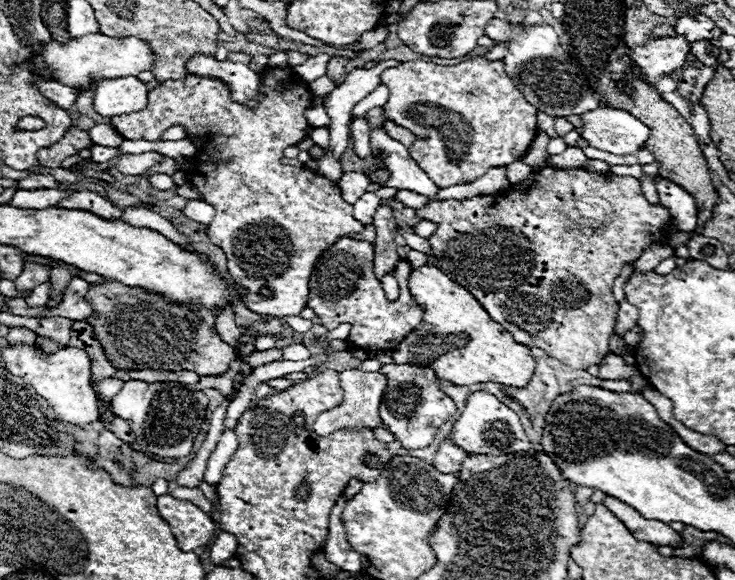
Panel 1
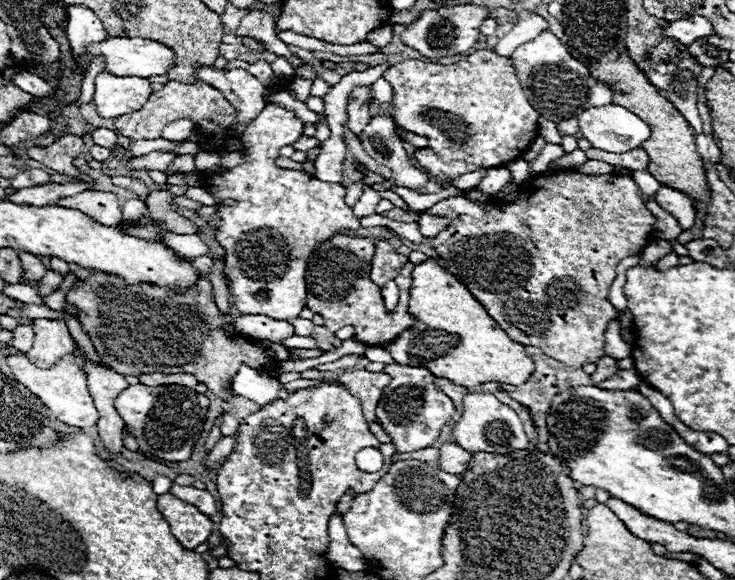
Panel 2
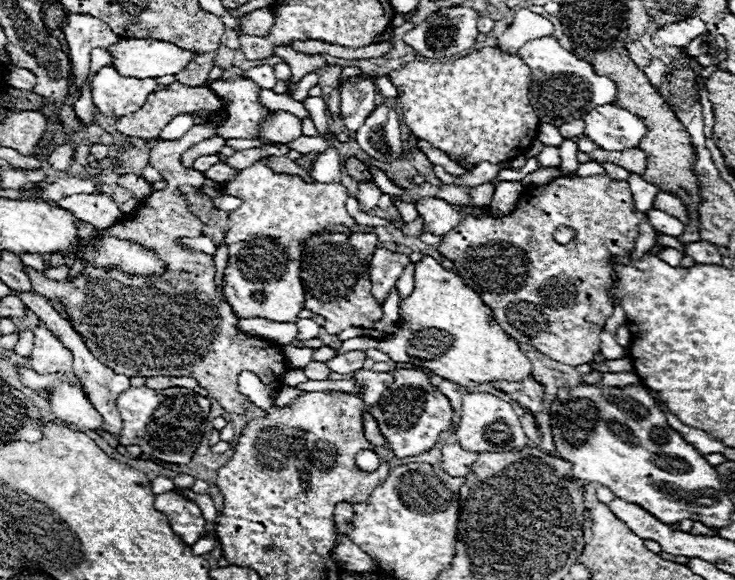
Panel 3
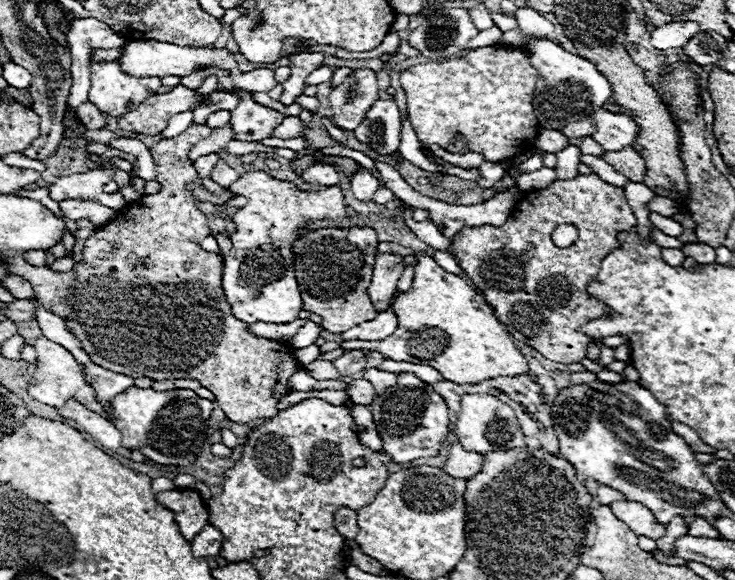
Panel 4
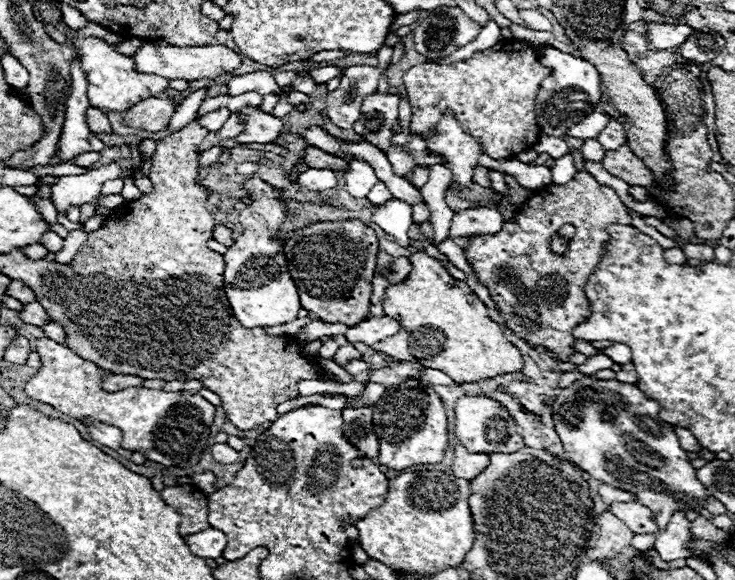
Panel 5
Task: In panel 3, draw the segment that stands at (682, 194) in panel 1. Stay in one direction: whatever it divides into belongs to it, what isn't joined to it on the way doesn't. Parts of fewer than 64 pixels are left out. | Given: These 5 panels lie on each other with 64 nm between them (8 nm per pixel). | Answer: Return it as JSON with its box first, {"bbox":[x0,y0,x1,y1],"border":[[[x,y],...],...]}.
{"bbox":[654,192,688,224],"border":[[[658,192],[658,194],[656,194],[656,200],[654,200],[654,208],[656,208],[656,210],[662,210],[662,212],[674,216],[674,218],[678,218],[678,220],[684,222],[684,224],[686,224],[686,220],[688,220],[688,218],[686,218],[686,208],[684,208],[682,200],[678,200],[678,198],[672,196],[672,194]]]}

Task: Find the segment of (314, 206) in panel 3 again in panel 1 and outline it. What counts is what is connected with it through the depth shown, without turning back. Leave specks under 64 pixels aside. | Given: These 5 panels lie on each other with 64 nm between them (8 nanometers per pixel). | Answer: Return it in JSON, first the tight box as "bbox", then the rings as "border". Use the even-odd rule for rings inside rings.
{"bbox":[112,68,364,316],"border":[[[270,68],[262,76],[260,106],[256,110],[248,110],[232,102],[228,88],[220,80],[188,74],[180,82],[160,82],[158,88],[152,88],[148,92],[148,106],[144,110],[112,118],[114,130],[126,140],[160,140],[166,128],[180,124],[190,132],[190,140],[200,148],[198,154],[208,154],[214,158],[214,164],[196,162],[194,168],[188,170],[188,178],[192,186],[196,186],[204,194],[204,200],[216,210],[216,216],[208,224],[208,236],[216,246],[224,250],[228,258],[228,274],[244,294],[244,308],[262,316],[298,316],[306,308],[308,278],[322,250],[326,250],[338,238],[348,236],[350,232],[364,230],[364,224],[352,216],[352,204],[346,204],[342,200],[342,190],[336,182],[330,182],[308,168],[280,164],[282,150],[306,138],[308,122],[302,112],[310,108],[310,100],[310,90],[292,70]],[[224,158],[232,158],[232,162],[224,164]]]}

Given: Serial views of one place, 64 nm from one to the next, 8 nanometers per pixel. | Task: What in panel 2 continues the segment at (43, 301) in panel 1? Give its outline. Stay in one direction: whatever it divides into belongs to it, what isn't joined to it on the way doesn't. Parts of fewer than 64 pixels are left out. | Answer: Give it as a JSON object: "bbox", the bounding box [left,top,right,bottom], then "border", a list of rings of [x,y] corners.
{"bbox":[38,270,64,298],"border":[[[48,270],[48,272],[42,276],[38,294],[42,294],[42,298],[48,296],[48,294],[52,294],[52,290],[56,290],[56,288],[62,284],[62,280],[64,280],[62,274],[58,274],[58,272],[54,272],[54,270]]]}

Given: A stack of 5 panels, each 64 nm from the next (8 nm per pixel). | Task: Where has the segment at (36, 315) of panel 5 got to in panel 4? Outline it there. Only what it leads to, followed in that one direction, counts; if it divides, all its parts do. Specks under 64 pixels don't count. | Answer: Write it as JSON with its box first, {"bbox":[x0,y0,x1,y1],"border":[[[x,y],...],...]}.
{"bbox":[6,300,36,322],"border":[[[16,300],[12,304],[6,306],[6,316],[10,320],[20,320],[20,322],[28,322],[36,318],[36,306],[32,302],[24,302],[24,300]]]}

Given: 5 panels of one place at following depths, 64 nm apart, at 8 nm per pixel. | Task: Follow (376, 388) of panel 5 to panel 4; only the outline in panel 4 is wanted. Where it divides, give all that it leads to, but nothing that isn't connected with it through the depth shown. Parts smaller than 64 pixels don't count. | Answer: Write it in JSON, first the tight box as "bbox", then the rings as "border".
{"bbox":[348,380,376,406],"border":[[[352,380],[350,382],[350,390],[348,390],[348,394],[350,394],[350,398],[352,398],[352,402],[354,404],[364,404],[364,406],[370,406],[372,402],[374,402],[374,396],[376,396],[376,390],[374,390],[374,386],[368,382],[368,380]]]}

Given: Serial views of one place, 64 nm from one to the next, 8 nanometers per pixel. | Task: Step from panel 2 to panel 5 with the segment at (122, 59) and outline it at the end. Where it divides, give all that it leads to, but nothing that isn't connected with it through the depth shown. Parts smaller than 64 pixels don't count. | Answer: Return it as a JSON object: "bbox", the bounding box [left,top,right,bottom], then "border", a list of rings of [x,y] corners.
{"bbox":[134,42,242,82],"border":[[[146,42],[134,56],[136,70],[144,74],[158,74],[168,80],[186,80],[194,82],[200,78],[216,80],[222,74],[232,74],[242,64],[242,54],[226,48],[226,46],[196,46],[196,48],[178,48],[178,46],[164,46],[156,48],[152,42]]]}

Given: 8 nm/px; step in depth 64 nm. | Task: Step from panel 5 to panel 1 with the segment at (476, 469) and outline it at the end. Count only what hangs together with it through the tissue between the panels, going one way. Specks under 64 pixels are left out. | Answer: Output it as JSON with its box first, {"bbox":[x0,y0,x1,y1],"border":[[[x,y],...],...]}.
{"bbox":[432,440,468,474],"border":[[[444,440],[438,446],[438,452],[432,460],[432,466],[444,474],[458,474],[462,462],[468,458],[468,452],[460,450],[452,440]]]}

